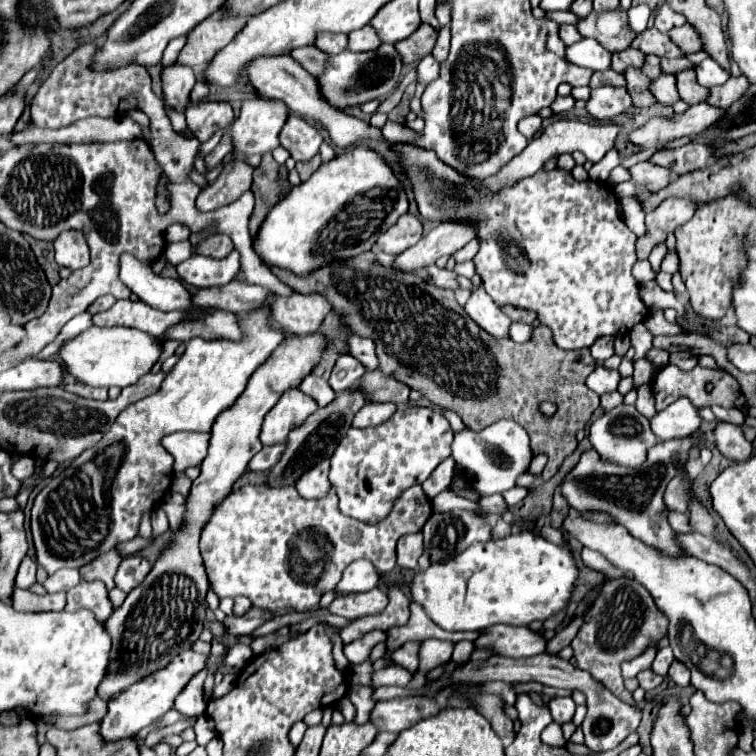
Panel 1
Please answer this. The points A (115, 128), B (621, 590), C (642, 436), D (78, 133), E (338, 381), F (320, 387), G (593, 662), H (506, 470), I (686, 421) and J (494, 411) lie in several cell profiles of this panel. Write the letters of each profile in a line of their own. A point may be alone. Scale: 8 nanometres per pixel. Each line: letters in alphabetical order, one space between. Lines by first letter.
A D
B G
C
E
F
H
I
J

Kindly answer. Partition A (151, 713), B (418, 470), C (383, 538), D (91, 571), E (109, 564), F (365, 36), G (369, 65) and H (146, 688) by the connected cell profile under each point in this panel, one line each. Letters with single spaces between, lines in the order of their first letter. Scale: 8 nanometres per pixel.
A H
B
C
D E
F
G

